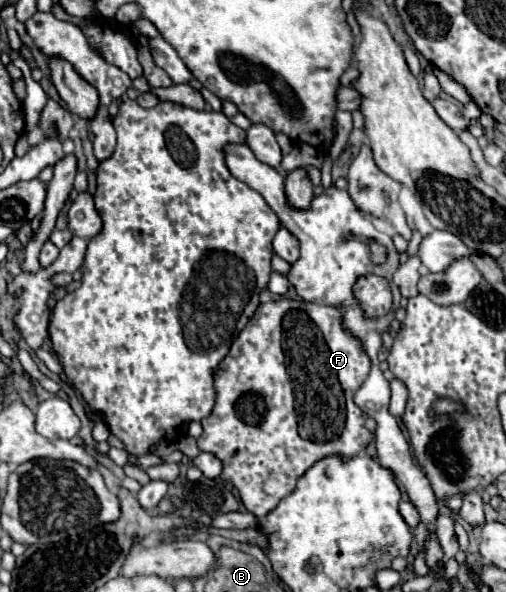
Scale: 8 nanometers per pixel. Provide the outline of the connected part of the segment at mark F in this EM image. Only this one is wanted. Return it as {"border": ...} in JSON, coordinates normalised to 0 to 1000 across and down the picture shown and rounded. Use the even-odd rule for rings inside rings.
{"border":[[[549,505],[549,508],[538,508],[538,512],[526,512],[526,515],[514,515],[502,529],[502,535],[490,542],[486,556],[470,566],[470,573],[458,579],[455,586],[455,596],[443,603],[443,610],[435,613],[431,627],[427,627],[427,644],[423,644],[423,654],[427,654],[427,684],[419,691],[419,698],[411,704],[403,704],[399,715],[399,735],[391,742],[391,758],[395,762],[411,762],[419,769],[427,769],[443,792],[435,799],[435,806],[451,816],[458,816],[470,833],[474,833],[474,843],[482,850],[482,856],[502,867],[502,870],[530,870],[557,840],[573,836],[581,826],[585,826],[585,813],[632,775],[640,772],[652,772],[652,769],[668,769],[668,772],[704,772],[708,765],[715,765],[727,748],[735,745],[735,731],[719,721],[719,698],[715,691],[704,688],[704,681],[696,677],[700,671],[700,660],[719,647],[719,637],[727,637],[731,630],[731,603],[719,596],[719,586],[715,586],[715,576],[696,569],[680,549],[676,549],[676,525],[664,522],[664,519],[652,519],[652,515],[628,515],[628,512],[605,512],[605,508],[577,508],[577,505]]]}

